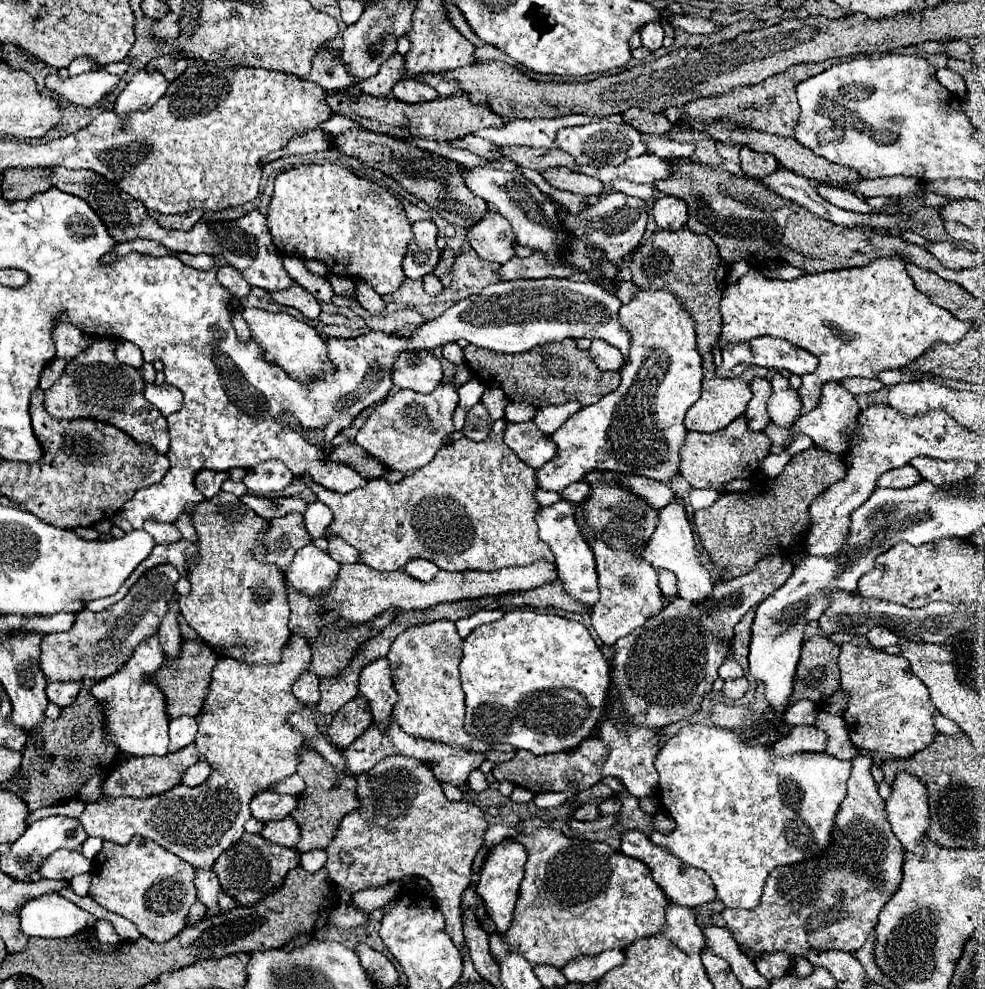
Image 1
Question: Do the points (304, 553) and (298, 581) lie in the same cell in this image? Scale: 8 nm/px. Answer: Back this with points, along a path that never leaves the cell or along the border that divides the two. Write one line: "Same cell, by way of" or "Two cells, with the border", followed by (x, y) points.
Same cell, by way of (303, 567)

